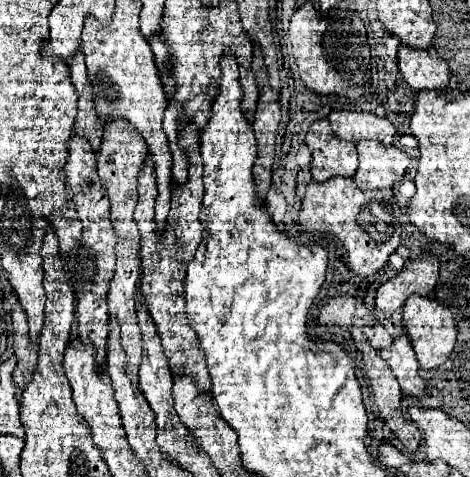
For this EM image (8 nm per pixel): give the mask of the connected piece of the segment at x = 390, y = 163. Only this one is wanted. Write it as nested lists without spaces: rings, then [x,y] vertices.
[[[359,140],[357,152],[359,168],[353,178],[361,190],[391,188],[409,170],[411,156],[395,146],[385,146],[377,140]]]

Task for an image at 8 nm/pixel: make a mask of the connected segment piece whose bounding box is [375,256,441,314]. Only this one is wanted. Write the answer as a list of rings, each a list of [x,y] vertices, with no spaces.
[[[433,256],[433,262],[429,262],[427,258],[411,260],[405,266],[405,270],[401,270],[389,282],[379,286],[375,306],[385,314],[393,314],[395,310],[399,310],[405,304],[405,300],[411,294],[429,296],[437,284],[439,266],[441,264],[435,256]]]

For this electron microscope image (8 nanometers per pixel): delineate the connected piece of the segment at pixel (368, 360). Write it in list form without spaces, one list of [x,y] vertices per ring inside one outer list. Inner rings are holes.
[[[361,344],[361,352],[363,352],[365,370],[367,370],[367,376],[369,376],[369,382],[371,382],[375,404],[381,412],[381,418],[391,428],[395,418],[401,418],[401,412],[399,412],[401,390],[399,390],[399,384],[397,384],[393,372],[389,370],[389,366],[381,360],[381,356],[375,348],[371,348],[367,344]]]

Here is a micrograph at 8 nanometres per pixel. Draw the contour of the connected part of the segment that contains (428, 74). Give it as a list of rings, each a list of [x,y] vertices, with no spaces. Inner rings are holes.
[[[399,46],[397,50],[399,72],[405,82],[415,90],[443,90],[443,84],[449,84],[449,66],[445,58],[437,56],[433,48],[417,50],[409,46]]]

